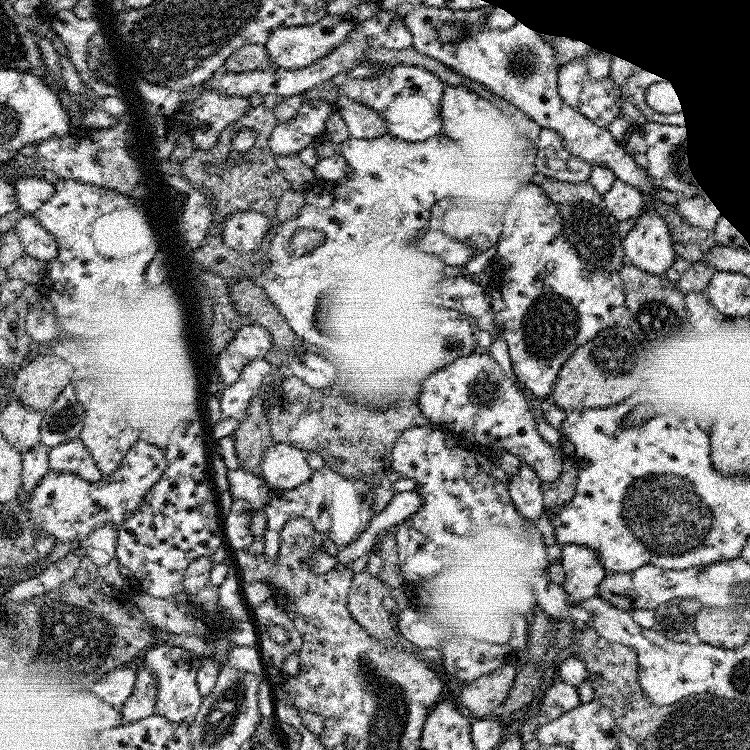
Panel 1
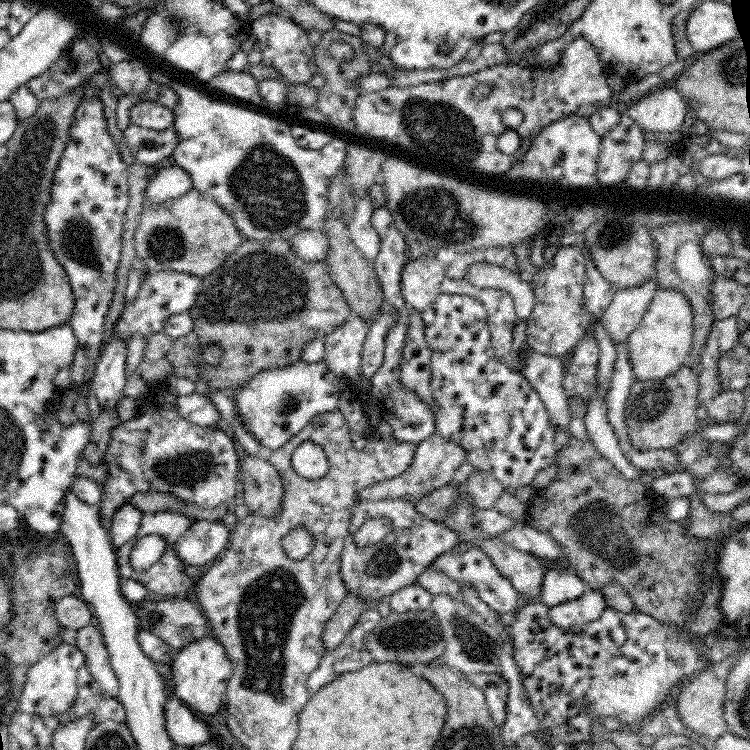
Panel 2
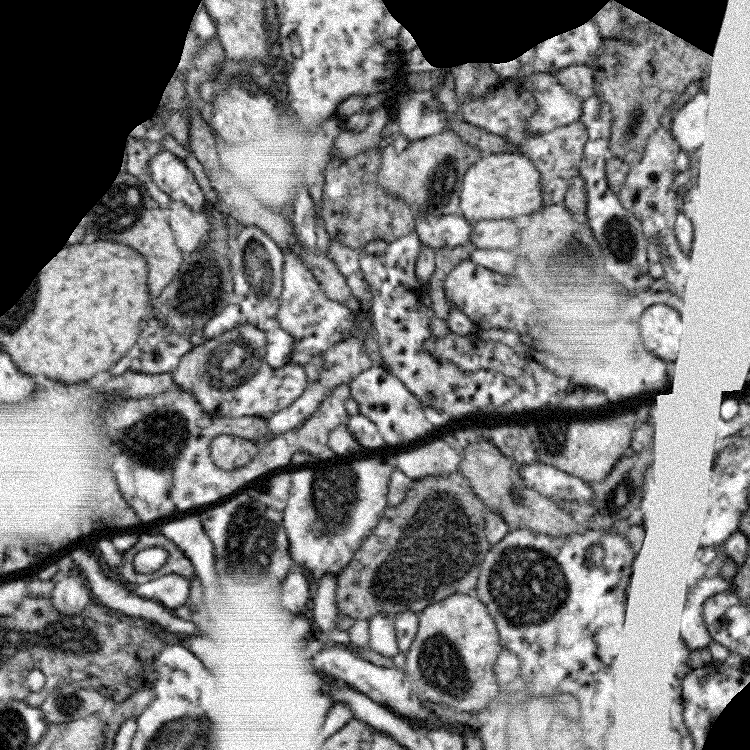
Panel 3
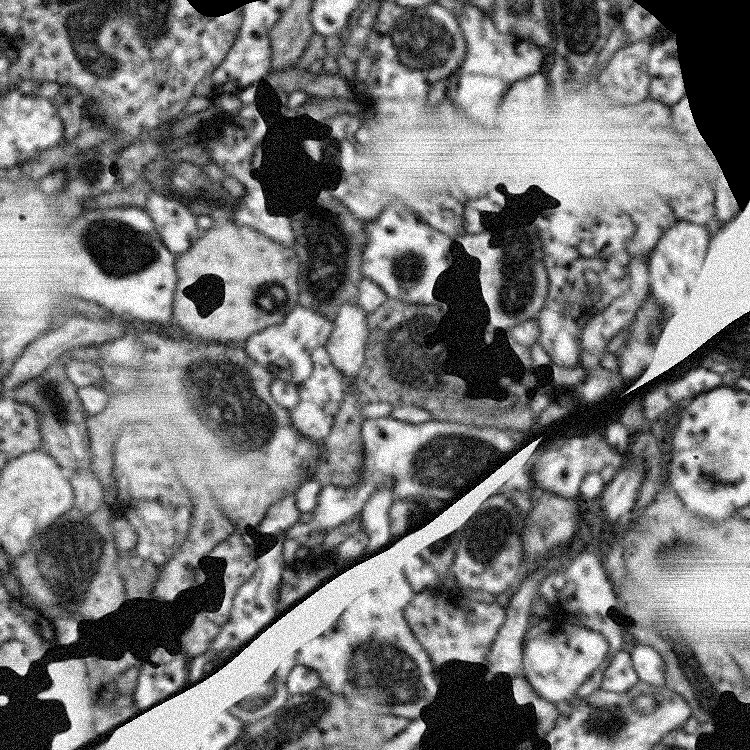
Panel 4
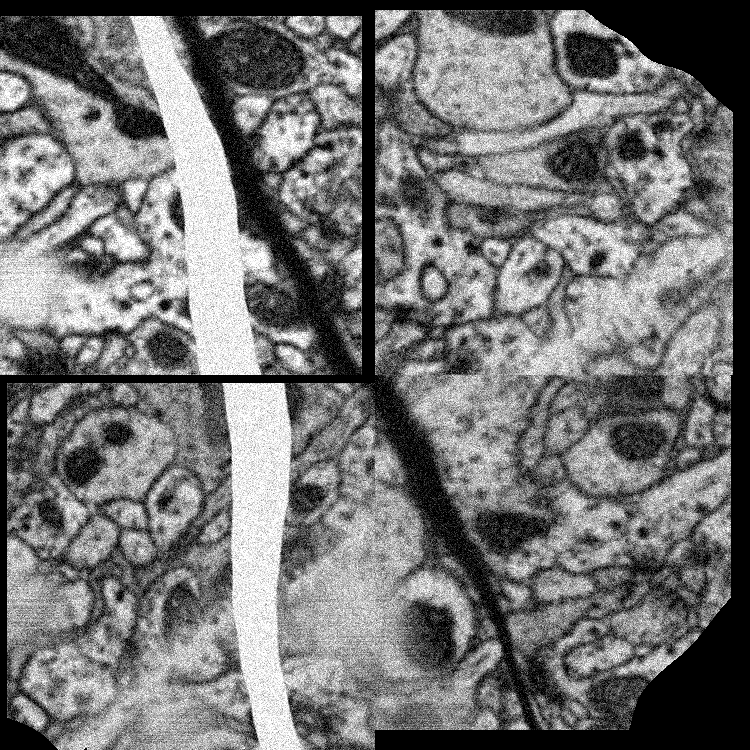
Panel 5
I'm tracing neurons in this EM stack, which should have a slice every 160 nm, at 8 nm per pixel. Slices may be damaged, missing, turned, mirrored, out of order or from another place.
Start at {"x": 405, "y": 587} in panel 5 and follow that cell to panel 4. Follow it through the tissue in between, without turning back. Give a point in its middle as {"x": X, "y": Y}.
{"x": 110, "y": 257}

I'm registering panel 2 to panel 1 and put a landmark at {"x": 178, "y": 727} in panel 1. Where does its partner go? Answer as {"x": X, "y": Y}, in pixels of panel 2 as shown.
{"x": 501, "y": 624}

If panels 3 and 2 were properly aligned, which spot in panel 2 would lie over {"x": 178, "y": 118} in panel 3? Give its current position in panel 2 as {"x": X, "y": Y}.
{"x": 579, "y": 712}

